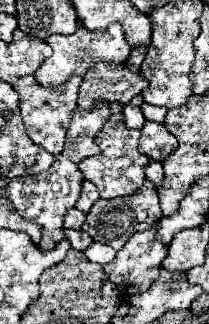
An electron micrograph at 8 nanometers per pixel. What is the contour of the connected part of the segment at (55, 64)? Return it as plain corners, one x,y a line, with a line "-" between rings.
110,24
106,30
96,30
96,32
90,32
90,30
80,26
70,36
54,34
54,36
48,36
46,42
52,46
54,52
36,72
36,80
42,86
60,86
70,76
84,76
86,70
92,68
100,60
104,60
104,62
126,62
126,58
130,54
130,46
124,40
124,32
122,32
120,24

